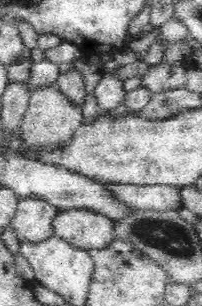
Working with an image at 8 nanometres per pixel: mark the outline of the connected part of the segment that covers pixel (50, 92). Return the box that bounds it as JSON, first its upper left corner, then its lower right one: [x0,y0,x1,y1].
[20,80,83,144]

